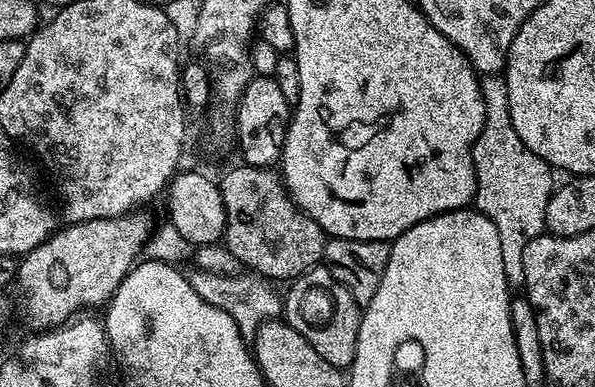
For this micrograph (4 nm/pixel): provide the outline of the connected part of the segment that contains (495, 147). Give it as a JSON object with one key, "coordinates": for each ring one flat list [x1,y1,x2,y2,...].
{"coordinates":[[500,74,483,75,480,91,484,101,484,127,472,145,476,173,474,206,492,221,494,228,498,228,498,240,502,240,502,268,508,277,508,285,520,288,524,285,522,252,526,252,530,240,546,230,546,204,554,189,554,170,534,156,534,152,522,144,518,132,514,132,514,120,510,120,510,96,503,77]]}

